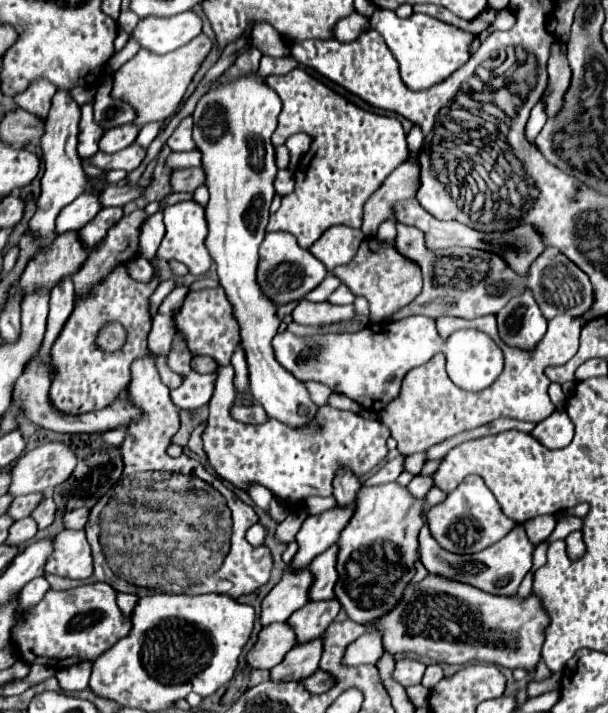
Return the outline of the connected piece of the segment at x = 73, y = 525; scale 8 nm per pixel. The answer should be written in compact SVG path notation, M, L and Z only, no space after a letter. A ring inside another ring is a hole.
M79 508L79 510L67 512L63 522L65 522L65 528L71 528L71 530L83 530L85 524L87 524L87 518L89 518L89 510L87 510L87 508Z

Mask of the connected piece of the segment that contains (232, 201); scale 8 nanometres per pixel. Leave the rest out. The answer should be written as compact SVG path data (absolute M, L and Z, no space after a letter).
M249 72L209 90L197 102L193 112L193 138L203 156L203 170L207 170L205 184L211 194L205 208L205 218L209 224L207 250L217 264L219 282L239 324L241 346L249 366L249 390L255 402L261 402L269 418L275 418L291 428L301 428L315 420L319 406L311 400L305 384L275 360L271 340L281 320L277 316L277 304L269 300L257 284L257 252L265 238L269 206L275 196L273 180L277 166L271 134L277 128L279 112L281 100L277 92L257 78L255 72Z

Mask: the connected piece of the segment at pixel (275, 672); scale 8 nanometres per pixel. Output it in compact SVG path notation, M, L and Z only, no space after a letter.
M323 638L297 644L281 664L271 668L271 680L287 682L311 676L319 668L321 654L323 654Z

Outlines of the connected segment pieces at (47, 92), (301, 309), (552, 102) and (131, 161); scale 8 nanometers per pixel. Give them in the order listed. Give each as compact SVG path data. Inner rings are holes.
M37 78L23 92L19 92L13 100L19 108L23 108L31 114L39 114L41 118L47 118L49 108L51 108L51 98L55 92L57 92L57 88L49 80Z
M299 302L293 310L293 320L299 324L327 326L339 320L349 320L353 316L353 306L331 306L329 302Z
M559 42L551 48L551 58L549 58L549 96L547 96L547 114L555 114L559 110L559 102L563 100L563 94L567 92L571 80L571 70L567 66L567 58L559 52Z
M131 144L121 152L115 154L105 154L105 152L97 152L91 162L101 168L101 170L125 170L125 172L133 172L135 168L141 166L141 162L145 160L147 150L141 148L139 144Z

